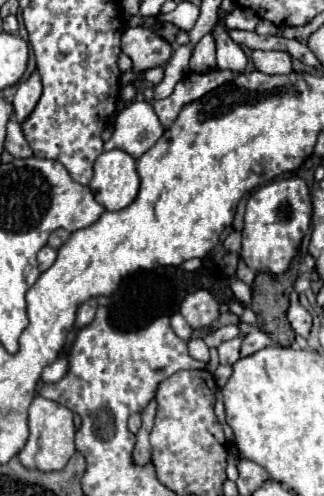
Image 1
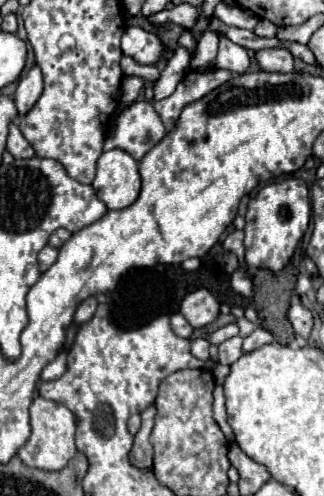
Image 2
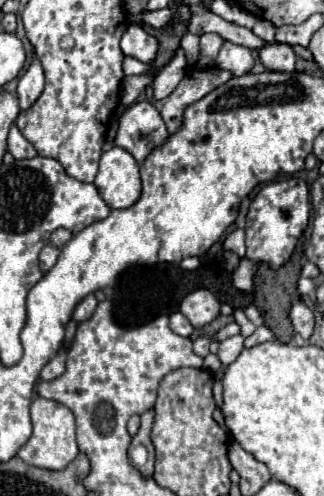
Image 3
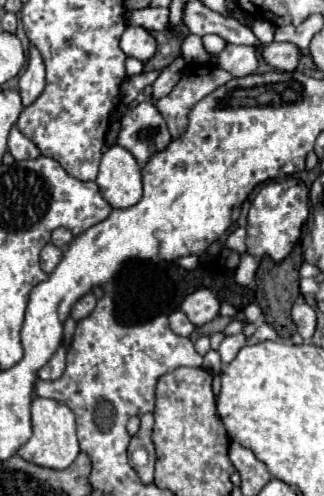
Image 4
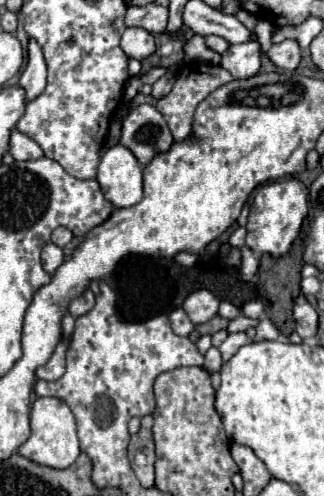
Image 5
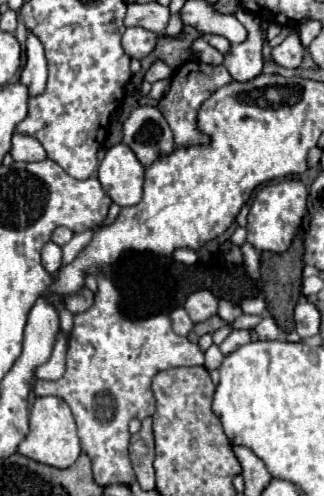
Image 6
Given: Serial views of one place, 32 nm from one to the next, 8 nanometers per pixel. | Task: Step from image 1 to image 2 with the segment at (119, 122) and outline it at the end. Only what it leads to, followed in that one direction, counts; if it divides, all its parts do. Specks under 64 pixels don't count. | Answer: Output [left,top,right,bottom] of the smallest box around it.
[104,100,166,160]

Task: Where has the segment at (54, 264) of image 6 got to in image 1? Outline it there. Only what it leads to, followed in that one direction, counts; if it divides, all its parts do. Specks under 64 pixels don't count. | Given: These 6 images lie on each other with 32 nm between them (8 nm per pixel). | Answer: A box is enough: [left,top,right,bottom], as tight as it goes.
[38,246,56,272]

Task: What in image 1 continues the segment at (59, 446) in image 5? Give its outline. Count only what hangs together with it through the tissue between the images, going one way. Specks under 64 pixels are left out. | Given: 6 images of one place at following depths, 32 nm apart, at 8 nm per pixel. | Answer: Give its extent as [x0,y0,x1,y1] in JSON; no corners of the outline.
[18,396,76,470]

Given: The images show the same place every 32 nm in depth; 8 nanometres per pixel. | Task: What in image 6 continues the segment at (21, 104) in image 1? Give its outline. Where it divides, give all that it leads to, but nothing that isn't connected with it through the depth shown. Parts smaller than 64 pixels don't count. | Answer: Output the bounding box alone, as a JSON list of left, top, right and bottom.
[20,32,48,96]

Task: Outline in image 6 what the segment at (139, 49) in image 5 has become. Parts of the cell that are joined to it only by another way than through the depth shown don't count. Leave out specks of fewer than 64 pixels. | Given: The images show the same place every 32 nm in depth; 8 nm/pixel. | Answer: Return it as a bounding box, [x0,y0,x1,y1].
[122,28,156,58]

